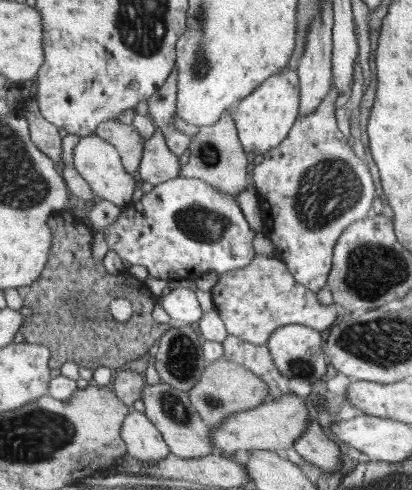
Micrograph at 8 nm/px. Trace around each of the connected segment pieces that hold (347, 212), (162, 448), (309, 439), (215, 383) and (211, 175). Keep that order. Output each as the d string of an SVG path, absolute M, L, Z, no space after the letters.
M333 87L320 107L309 116L300 116L284 142L275 150L269 150L264 159L252 170L252 180L261 192L265 226L263 234L273 240L277 254L301 284L319 293L327 286L332 271L334 251L341 235L351 223L365 219L373 206L375 184L367 163L357 158L353 144L339 130L335 116L335 102L339 92Z
M131 409L122 427L122 436L128 445L127 455L139 462L161 462L172 454L164 434L145 412Z
M316 416L311 418L307 432L293 444L296 452L324 472L337 472L343 468L343 451L319 425Z
M224 359L208 365L197 386L189 391L192 405L197 412L200 412L203 420L211 429L239 412L245 412L245 410L251 410L263 404L269 393L269 385L260 376L257 376L257 373L243 365L226 362Z
M233 111L225 112L221 120L213 126L201 126L192 135L190 158L182 166L180 176L205 180L213 184L219 192L227 192L237 197L249 187L249 168L251 155L247 154L240 139L240 134L234 120Z

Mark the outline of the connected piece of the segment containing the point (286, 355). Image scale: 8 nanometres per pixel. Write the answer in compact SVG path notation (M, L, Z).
M289 324L273 332L267 344L277 368L280 368L283 375L308 380L313 384L327 374L326 348L323 344L323 336L317 329L302 324Z

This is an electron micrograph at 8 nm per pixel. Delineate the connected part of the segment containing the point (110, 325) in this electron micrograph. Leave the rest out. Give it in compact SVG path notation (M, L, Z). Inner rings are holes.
M72 213L71 216L63 214L63 216L49 218L49 228L53 230L52 258L49 259L44 274L37 282L32 286L19 288L28 308L33 308L33 320L27 319L23 326L23 335L29 342L53 343L51 360L49 360L51 369L59 369L63 361L70 360L91 366L106 365L112 374L121 370L121 365L116 366L117 360L121 360L121 364L133 364L135 368L138 368L147 357L149 348L153 348L153 342L160 340L162 333L168 329L168 326L162 326L157 323L157 320L153 320L153 308L157 308L158 297L153 296L153 292L149 291L149 284L134 278L124 270L115 275L109 274L102 260L93 258L93 252L91 252L93 232L89 230L89 226L83 219L76 218ZM117 300L129 300L132 314L128 320L121 320L121 316L113 312L113 304L117 304Z

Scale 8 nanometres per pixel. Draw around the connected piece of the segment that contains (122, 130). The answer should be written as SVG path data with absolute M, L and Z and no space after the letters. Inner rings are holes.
M118 120L105 121L97 127L95 133L113 144L120 153L124 167L132 175L137 174L139 164L144 157L145 138L133 124L122 124Z

